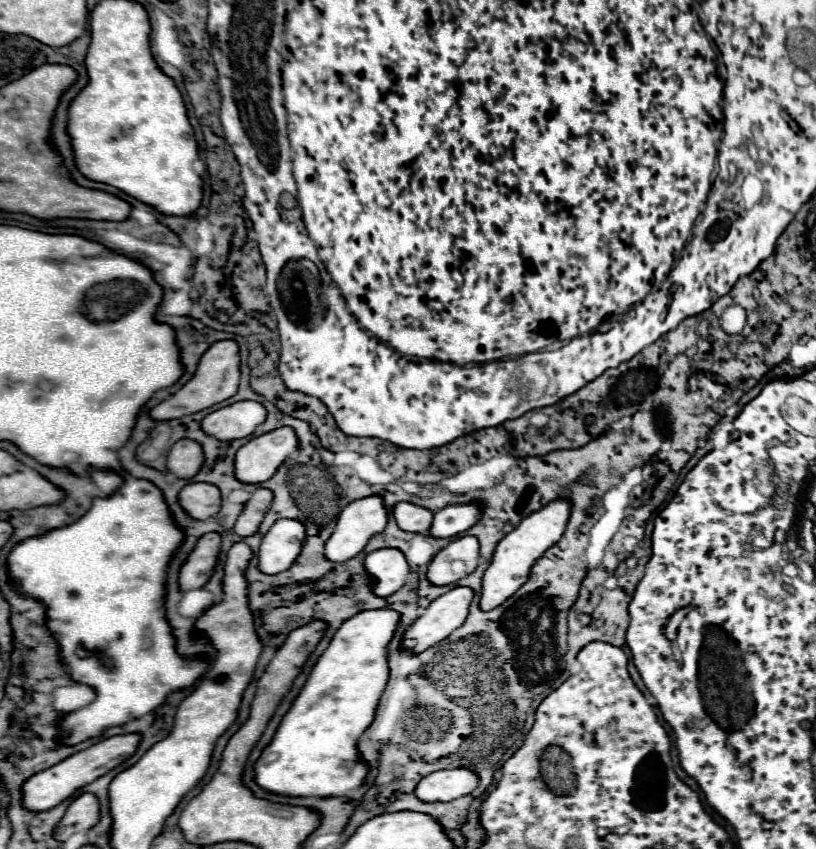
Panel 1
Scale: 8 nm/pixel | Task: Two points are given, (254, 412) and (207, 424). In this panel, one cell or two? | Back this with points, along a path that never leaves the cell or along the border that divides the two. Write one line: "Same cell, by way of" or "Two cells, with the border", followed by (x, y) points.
Same cell, by way of (230, 416)

